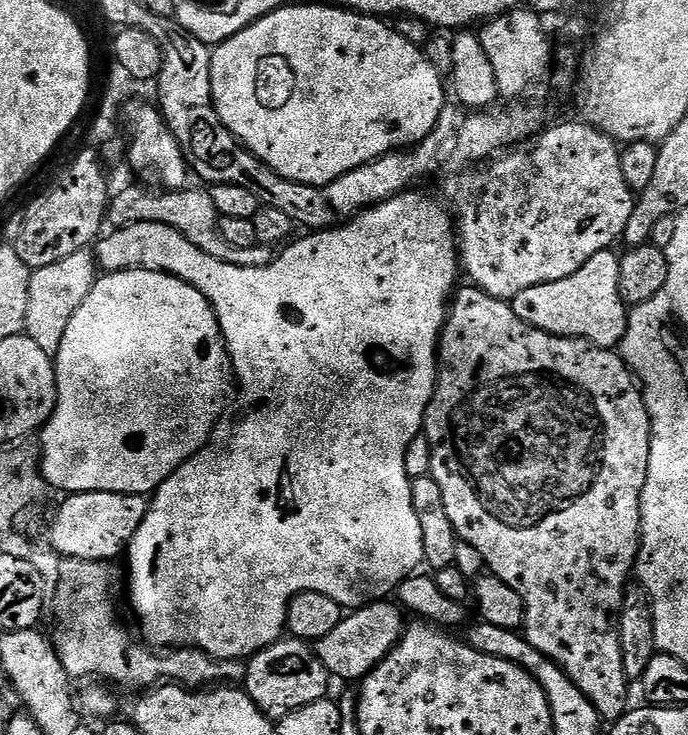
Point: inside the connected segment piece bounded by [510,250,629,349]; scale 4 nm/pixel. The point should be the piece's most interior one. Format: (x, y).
(588, 306)

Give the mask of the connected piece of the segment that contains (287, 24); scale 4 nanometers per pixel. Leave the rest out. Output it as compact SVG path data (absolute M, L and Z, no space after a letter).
M294 2L289 8L279 8L268 16L254 21L248 28L234 34L226 42L212 48L212 104L216 108L218 118L234 134L245 148L266 162L282 178L290 178L294 182L313 184L315 188L324 188L330 182L342 178L342 174L350 174L350 170L369 164L372 160L381 160L383 156L397 150L408 150L421 144L436 128L440 116L446 111L444 92L446 96L446 80L439 70L430 63L423 47L414 42L406 42L402 34L396 32L391 23L378 16L367 16L364 12L352 12L348 8L336 8L331 2L324 4L300 4Z

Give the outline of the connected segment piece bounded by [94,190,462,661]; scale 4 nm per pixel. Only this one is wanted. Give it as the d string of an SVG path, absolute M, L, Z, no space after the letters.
M405 190L396 196L390 197L389 200L384 200L381 204L373 204L372 207L355 213L347 222L337 223L336 227L328 228L325 232L309 231L307 234L304 234L301 240L299 240L299 238L293 239L291 243L281 247L279 251L275 253L273 260L270 261L267 266L238 266L227 264L226 261L220 261L218 258L206 254L204 250L188 241L174 226L164 225L162 222L135 222L133 225L126 226L125 228L112 228L111 231L109 231L109 236L104 234L97 239L94 245L94 255L97 265L99 265L105 273L125 272L126 270L134 270L135 268L165 272L171 276L177 276L178 279L182 282L186 282L190 286L194 286L194 290L198 290L198 294L205 296L205 298L212 303L212 309L220 323L220 329L224 335L224 345L228 347L228 359L232 362L235 383L242 391L253 392L252 401L249 402L248 408L242 409L237 416L230 417L231 415L229 415L227 418L221 419L220 423L216 425L216 429L212 431L212 437L208 439L207 445L201 448L195 456L190 457L174 474L170 474L170 478L166 478L166 482L162 482L162 486L151 493L146 518L142 522L142 526L138 526L134 538L127 546L126 561L128 560L128 572L126 568L126 592L132 595L132 608L136 611L137 618L140 619L140 632L149 640L145 641L147 641L153 649L171 650L177 646L187 646L190 648L198 648L200 651L210 654L219 660L247 661L249 658L259 654L264 648L275 644L277 640L285 635L288 622L288 601L293 600L298 594L302 594L303 592L326 594L326 598L334 598L334 602L338 602L341 608L345 610L360 608L363 604L372 604L375 600L386 599L391 592L393 595L393 593L399 589L400 583L419 569L416 567L421 567L421 565L424 564L422 530L418 527L418 514L414 514L414 506L412 505L412 481L408 479L408 475L406 474L406 462L404 459L406 458L406 446L410 446L410 442L414 442L414 438L421 435L424 426L424 415L430 406L432 395L436 393L440 333L444 330L444 322L448 314L450 301L458 287L456 275L461 275L462 265L458 259L458 237L454 231L453 213L449 211L439 199L437 199L438 201L431 200L430 197L423 196L422 193L416 191L417 190Z

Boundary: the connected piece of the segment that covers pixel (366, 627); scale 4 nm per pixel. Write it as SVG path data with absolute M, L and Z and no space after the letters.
M399 611L396 612L390 613L388 620L368 620L364 612L357 616L345 615L343 622L331 634L315 641L316 653L322 666L326 666L329 677L336 679L337 676L340 680L359 682L374 671L392 653L394 646L399 644L400 637L404 635L405 617Z

